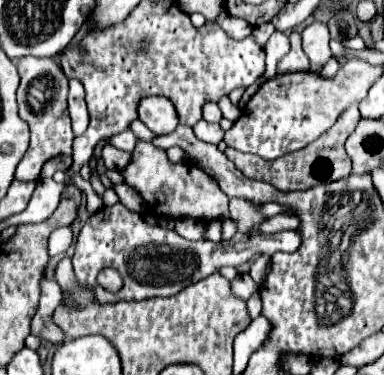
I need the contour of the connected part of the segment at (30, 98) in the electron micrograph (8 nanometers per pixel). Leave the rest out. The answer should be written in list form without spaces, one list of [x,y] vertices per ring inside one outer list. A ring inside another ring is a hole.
[[[24,57],[18,61],[18,75],[20,75],[20,87],[18,87],[18,107],[20,117],[30,125],[30,147],[16,169],[16,179],[20,181],[38,181],[42,165],[58,155],[70,155],[72,153],[72,125],[68,117],[66,97],[68,97],[68,77],[62,73],[62,69],[52,59],[40,59],[40,57]]]

